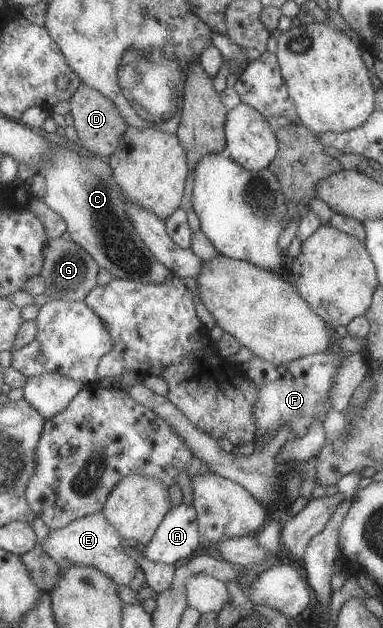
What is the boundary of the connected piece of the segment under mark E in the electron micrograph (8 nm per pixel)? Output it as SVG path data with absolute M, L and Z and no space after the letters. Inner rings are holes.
M101 512L79 518L63 529L51 530L41 545L63 570L72 563L93 566L108 575L117 585L126 586L139 573L137 562L123 553L124 540Z

